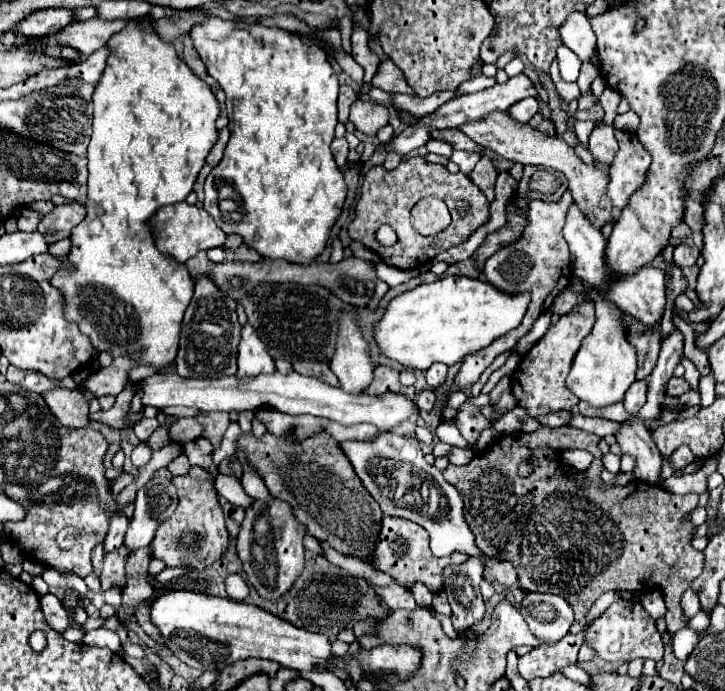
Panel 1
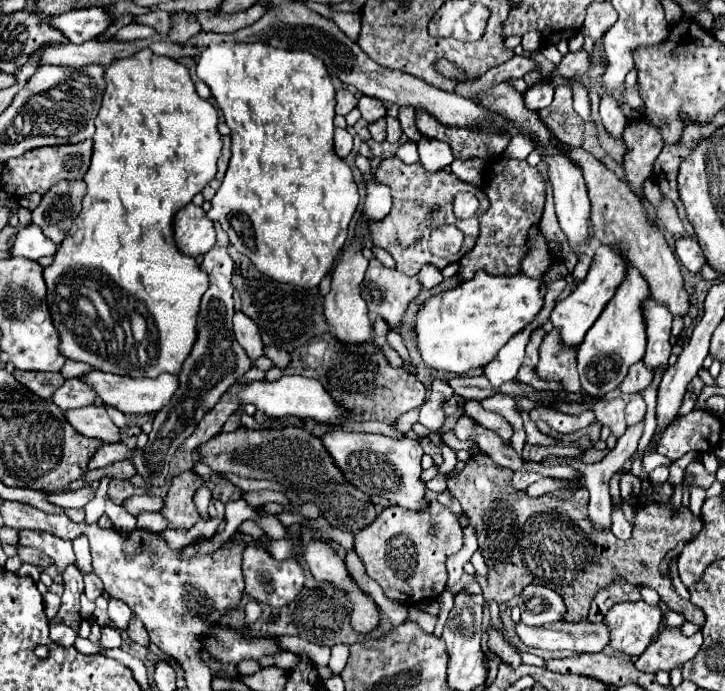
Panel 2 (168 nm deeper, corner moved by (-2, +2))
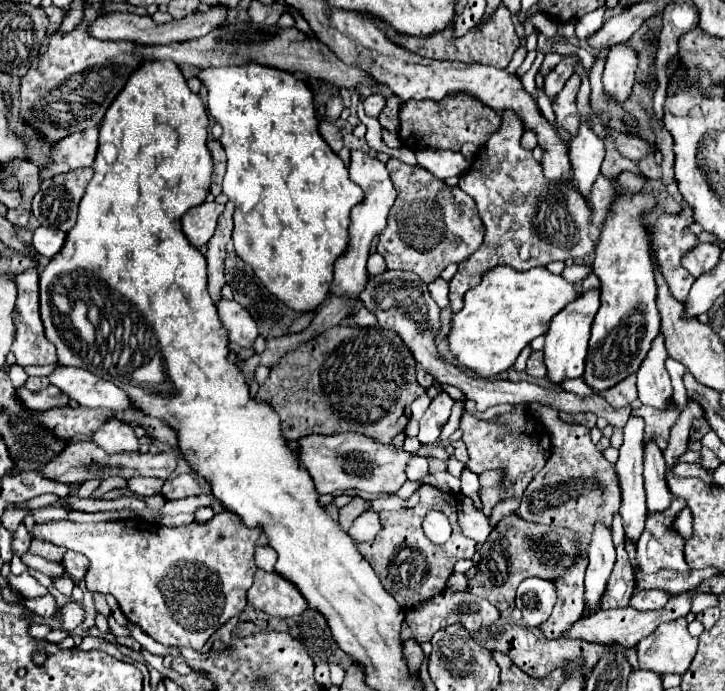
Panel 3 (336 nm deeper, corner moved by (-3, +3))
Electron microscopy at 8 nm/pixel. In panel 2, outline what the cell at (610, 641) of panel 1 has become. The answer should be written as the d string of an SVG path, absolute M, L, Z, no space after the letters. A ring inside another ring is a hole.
M646 601L618 603L604 617L610 627L610 649L614 653L642 655L650 645L652 635L658 631L662 611L660 607L648 605Z

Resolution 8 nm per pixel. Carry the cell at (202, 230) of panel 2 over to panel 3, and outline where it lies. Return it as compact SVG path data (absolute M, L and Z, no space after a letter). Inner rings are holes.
M203 202L183 214L181 218L183 234L195 248L201 248L209 242L209 238L215 232L215 224L221 212L223 212L223 204Z

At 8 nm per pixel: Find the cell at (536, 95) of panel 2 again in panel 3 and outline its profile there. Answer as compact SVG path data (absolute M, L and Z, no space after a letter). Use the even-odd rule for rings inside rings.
M565 58L563 62L559 62L547 76L545 76L545 80L543 80L543 90L545 90L545 94L549 96L549 98L555 98L555 94L557 92L561 92L561 88L565 86L565 82L567 82L567 78L573 74L573 58Z

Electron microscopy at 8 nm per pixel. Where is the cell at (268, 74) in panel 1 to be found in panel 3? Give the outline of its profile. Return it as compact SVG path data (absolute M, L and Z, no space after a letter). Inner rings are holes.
M247 62L245 66L207 66L199 72L199 80L209 92L209 114L223 128L223 136L219 138L227 154L223 194L235 204L235 252L253 268L265 288L269 288L273 296L285 300L289 308L297 308L297 312L319 308L329 296L333 262L347 248L349 212L363 200L363 190L349 178L343 160L319 134L311 84L291 72L257 62Z

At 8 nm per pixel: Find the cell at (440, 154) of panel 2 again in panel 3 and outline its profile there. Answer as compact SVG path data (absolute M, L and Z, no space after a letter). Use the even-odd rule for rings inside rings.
M423 148L415 152L419 166L427 168L433 176L445 180L449 176L461 176L469 170L469 162L461 152L445 152L435 148Z

